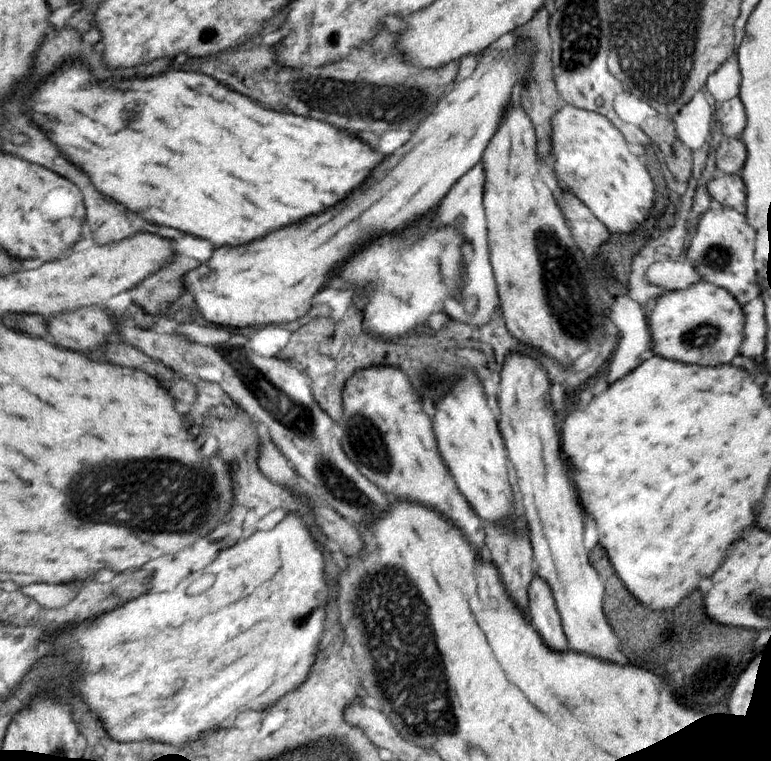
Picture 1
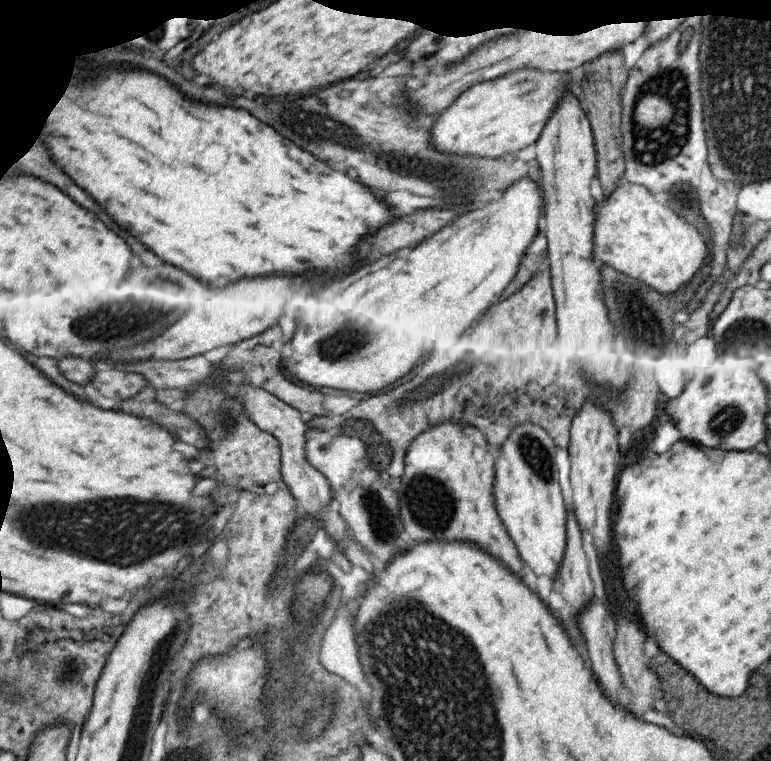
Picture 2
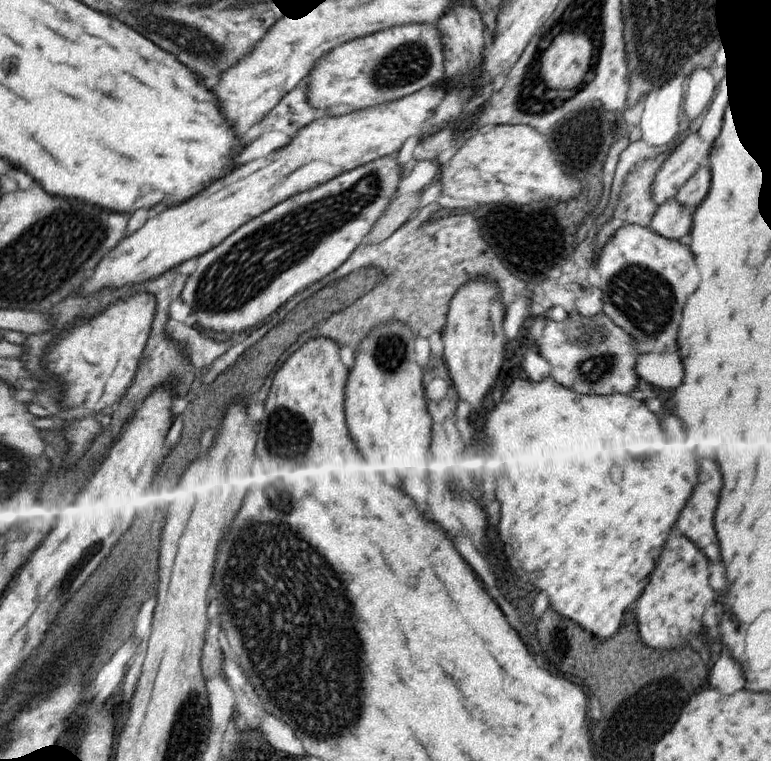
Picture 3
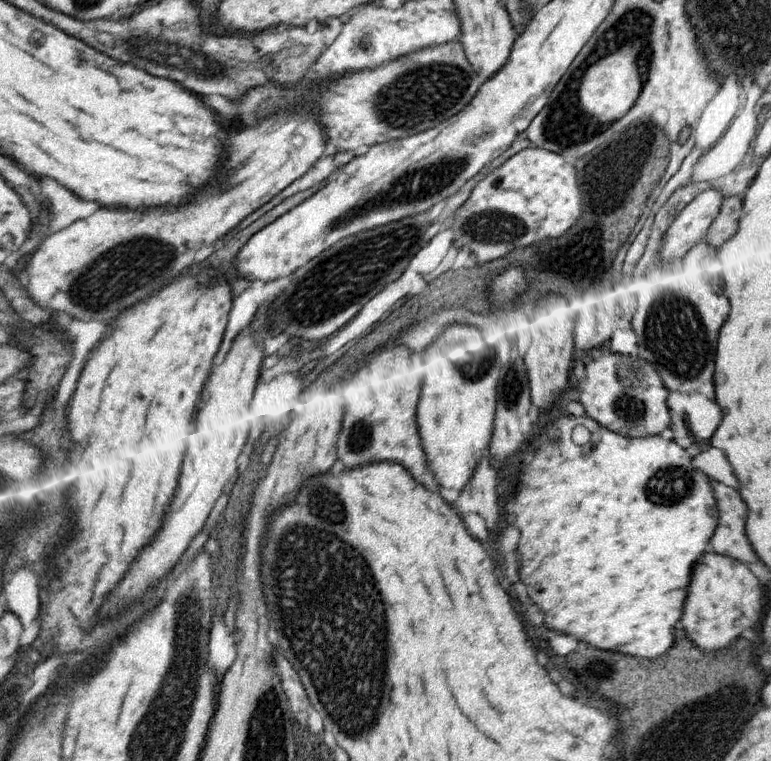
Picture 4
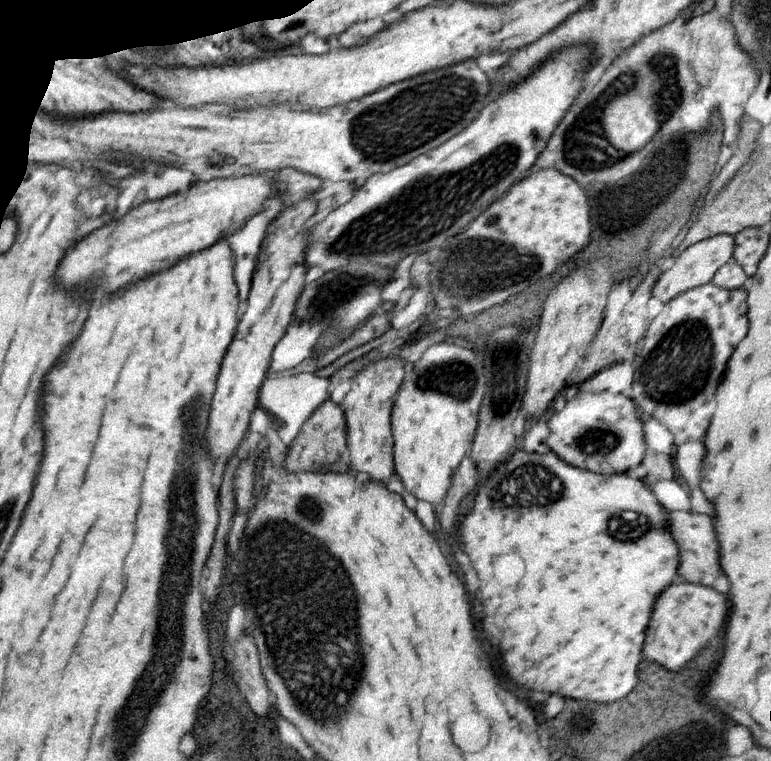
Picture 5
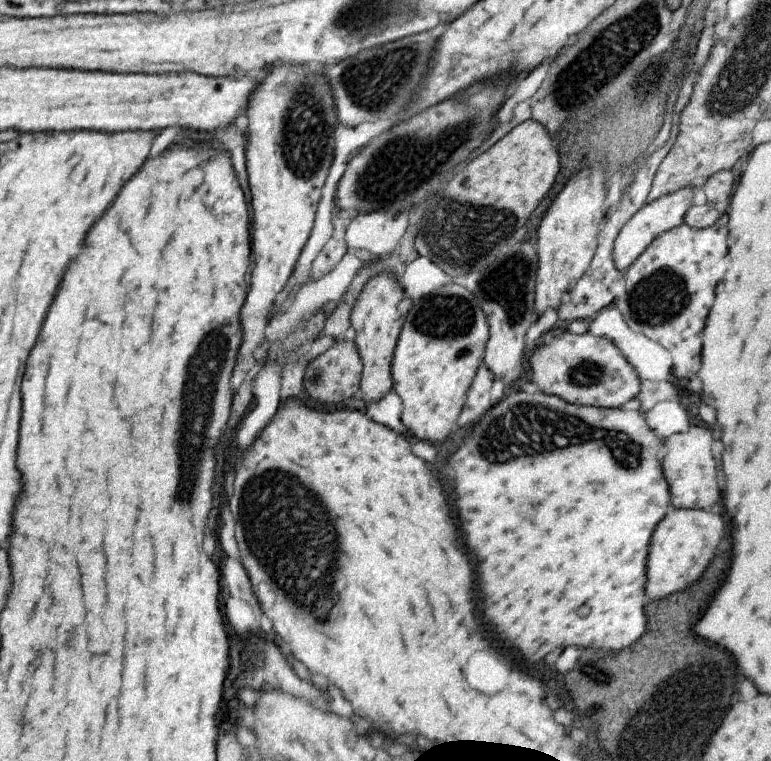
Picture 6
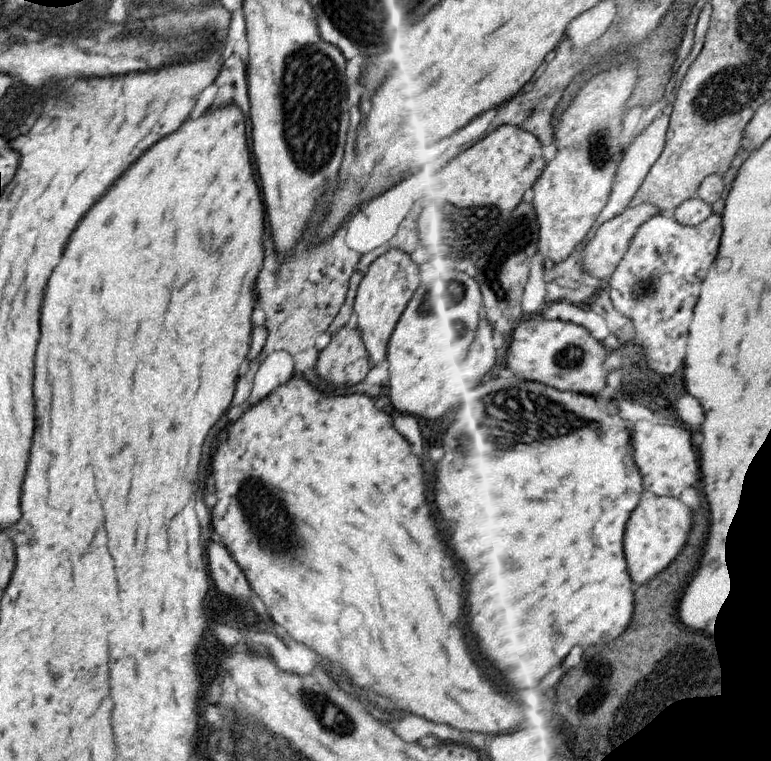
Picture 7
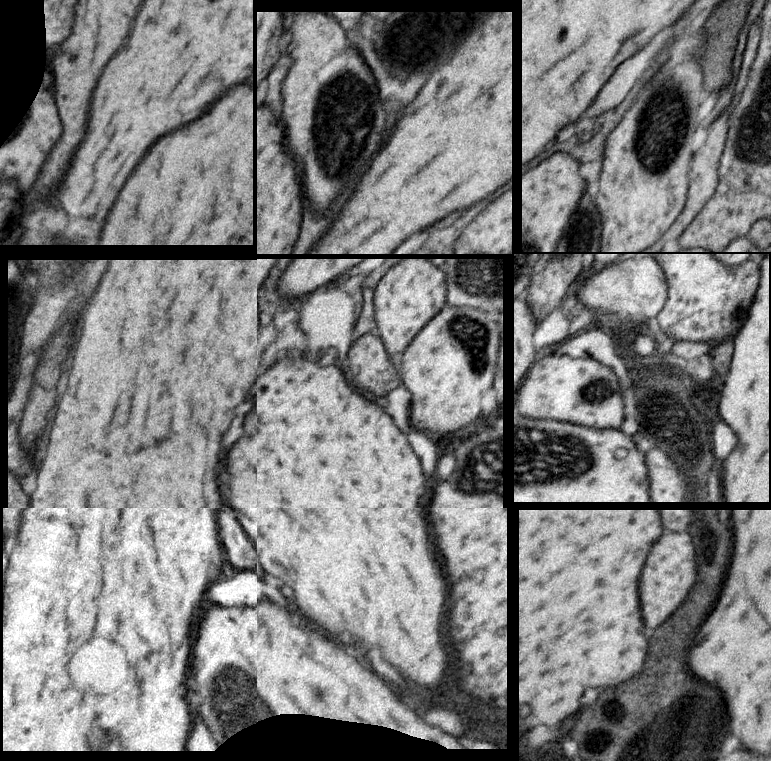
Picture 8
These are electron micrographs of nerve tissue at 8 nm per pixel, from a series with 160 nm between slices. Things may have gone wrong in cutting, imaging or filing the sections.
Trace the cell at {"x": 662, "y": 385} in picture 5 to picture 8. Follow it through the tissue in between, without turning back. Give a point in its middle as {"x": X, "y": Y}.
{"x": 707, "y": 301}

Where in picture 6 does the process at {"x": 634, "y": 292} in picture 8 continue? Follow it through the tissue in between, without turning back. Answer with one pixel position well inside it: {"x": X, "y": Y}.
{"x": 667, "y": 212}

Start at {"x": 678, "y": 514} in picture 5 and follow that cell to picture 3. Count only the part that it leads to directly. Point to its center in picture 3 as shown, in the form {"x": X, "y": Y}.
{"x": 695, "y": 519}

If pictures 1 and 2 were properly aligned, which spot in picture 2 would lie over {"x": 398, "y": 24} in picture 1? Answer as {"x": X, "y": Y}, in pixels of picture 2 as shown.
{"x": 479, "y": 96}

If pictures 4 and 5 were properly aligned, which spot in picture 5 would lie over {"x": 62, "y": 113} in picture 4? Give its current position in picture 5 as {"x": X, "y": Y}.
{"x": 80, "y": 111}

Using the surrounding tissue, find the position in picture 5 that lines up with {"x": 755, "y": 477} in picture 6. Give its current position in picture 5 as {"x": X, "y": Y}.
{"x": 740, "y": 550}

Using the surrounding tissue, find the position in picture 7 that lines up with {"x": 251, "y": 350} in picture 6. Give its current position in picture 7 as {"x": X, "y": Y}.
{"x": 255, "y": 362}

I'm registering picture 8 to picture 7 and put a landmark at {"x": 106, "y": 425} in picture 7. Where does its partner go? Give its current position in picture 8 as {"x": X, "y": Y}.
{"x": 136, "y": 417}

